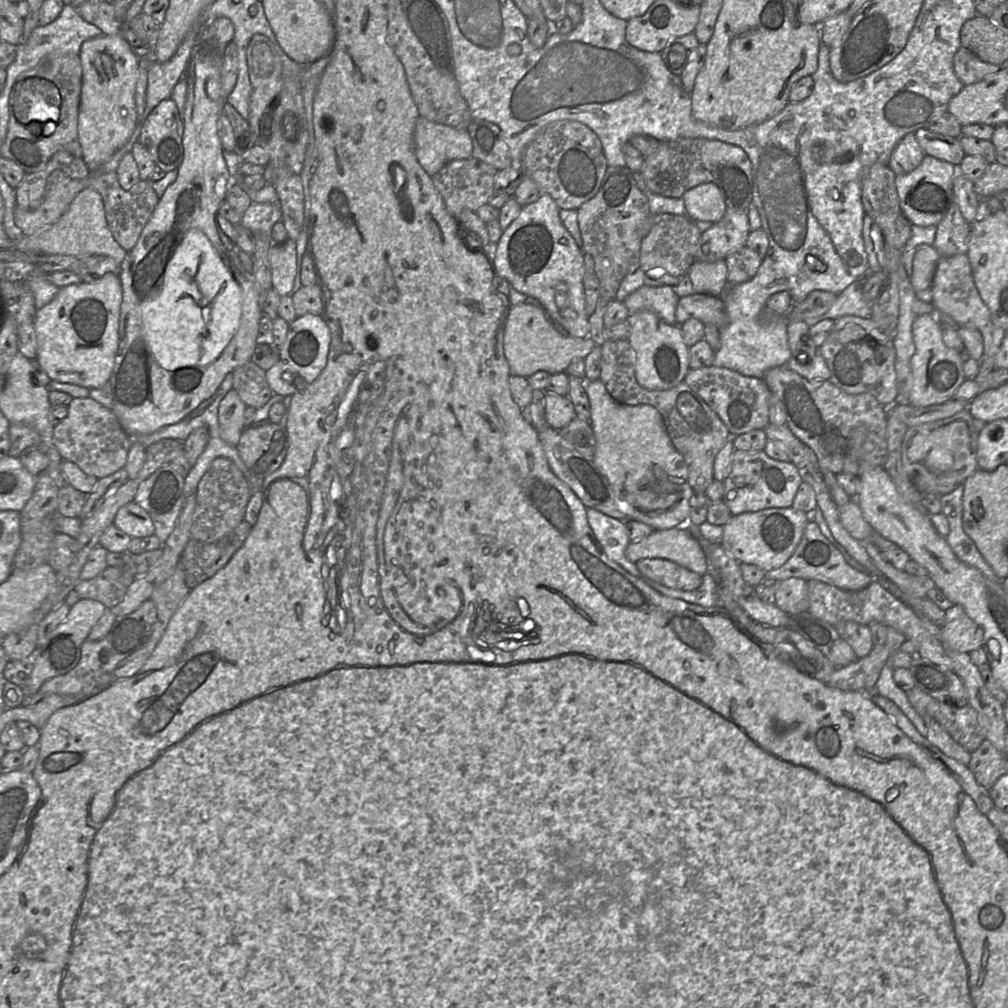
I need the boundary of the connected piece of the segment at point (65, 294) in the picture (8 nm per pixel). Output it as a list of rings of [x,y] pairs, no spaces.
[[[107,273],[94,282],[81,282],[60,288],[54,299],[37,310],[34,328],[37,337],[37,361],[51,380],[88,389],[101,389],[110,380],[119,342],[119,317],[122,285],[118,274]]]

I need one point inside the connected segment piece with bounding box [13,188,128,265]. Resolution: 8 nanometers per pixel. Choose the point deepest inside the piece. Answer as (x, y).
(82, 230)

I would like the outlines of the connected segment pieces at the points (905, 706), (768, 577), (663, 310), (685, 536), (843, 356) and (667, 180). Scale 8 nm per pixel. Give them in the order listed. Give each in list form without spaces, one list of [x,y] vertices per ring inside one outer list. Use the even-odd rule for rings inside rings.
[[[886,663],[881,670],[874,691],[880,696],[894,702],[912,722],[918,732],[922,736],[927,737],[928,729],[925,726],[923,719],[910,704],[906,692],[899,688],[894,682],[893,672],[894,669]]]
[[[812,518],[809,519],[803,536],[790,558],[782,566],[767,571],[765,575],[765,581],[768,582],[789,578],[817,580],[846,591],[862,590],[874,580],[870,574],[851,567],[840,550],[822,534],[819,525]]]
[[[642,286],[629,294],[624,300],[630,314],[640,311],[651,311],[668,324],[677,324],[675,318],[676,306],[680,297],[673,287]]]
[[[655,529],[649,536],[630,542],[626,558],[636,563],[642,559],[659,558],[675,562],[701,576],[709,572],[709,560],[699,541],[687,529]]]
[[[845,315],[835,319],[832,332],[819,348],[830,370],[829,380],[835,386],[848,394],[869,393],[885,409],[897,404],[898,381],[895,369],[895,347],[887,336],[879,332],[871,317],[862,318],[854,315]],[[850,325],[857,325],[861,328],[861,338],[842,344],[837,340],[837,333]],[[870,339],[876,340],[879,344],[872,346]]]
[[[682,138],[660,141],[657,150],[644,158],[640,173],[654,193],[682,198],[692,188],[713,183],[722,192],[727,210],[748,210],[753,203],[752,163],[739,146],[719,140]]]

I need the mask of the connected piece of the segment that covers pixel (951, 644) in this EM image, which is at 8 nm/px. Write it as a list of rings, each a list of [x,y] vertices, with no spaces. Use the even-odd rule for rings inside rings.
[[[961,605],[945,611],[939,640],[948,652],[971,653],[984,643],[984,630],[976,624]]]

